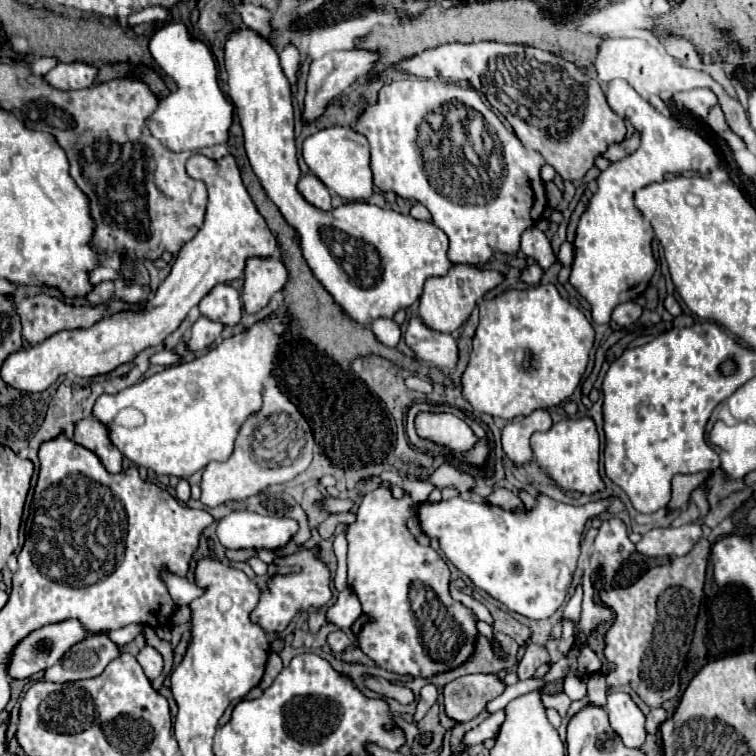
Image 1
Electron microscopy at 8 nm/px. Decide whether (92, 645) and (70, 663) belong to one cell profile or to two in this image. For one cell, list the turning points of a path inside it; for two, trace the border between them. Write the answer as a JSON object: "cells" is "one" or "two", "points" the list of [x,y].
{"cells":"one","points":[[80,655]]}

